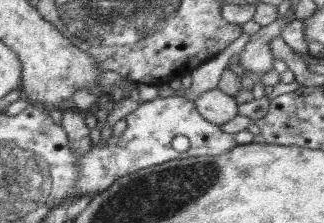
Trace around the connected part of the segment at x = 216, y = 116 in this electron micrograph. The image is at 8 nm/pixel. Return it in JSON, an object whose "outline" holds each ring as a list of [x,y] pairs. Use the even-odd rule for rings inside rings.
{"outline":[[[218,88],[200,94],[193,103],[206,120],[218,125],[226,124],[239,114],[236,99]]]}

